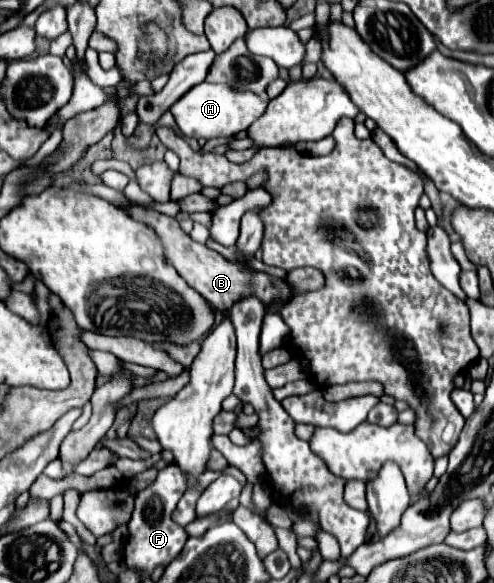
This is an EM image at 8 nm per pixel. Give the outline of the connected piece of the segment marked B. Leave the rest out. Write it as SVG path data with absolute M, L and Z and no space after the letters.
M120 206L126 214L130 214L130 218L136 218L140 220L142 224L146 224L148 228L152 228L156 232L156 236L160 238L162 246L164 246L164 256L166 260L176 268L176 272L200 294L204 296L216 310L230 310L232 304L236 300L240 300L242 296L248 296L248 294L256 294L264 304L272 302L272 300L278 300L278 298L288 298L290 296L290 288L286 286L286 282L282 282L280 278L272 278L268 274L260 274L260 272L254 272L254 270L248 270L248 268L242 268L230 260L226 260L224 256L220 256L218 252L210 250L208 246L204 244L198 244L194 242L178 224L176 218L172 216L166 216L166 214L160 214L156 212L154 208L148 208L148 206Z

